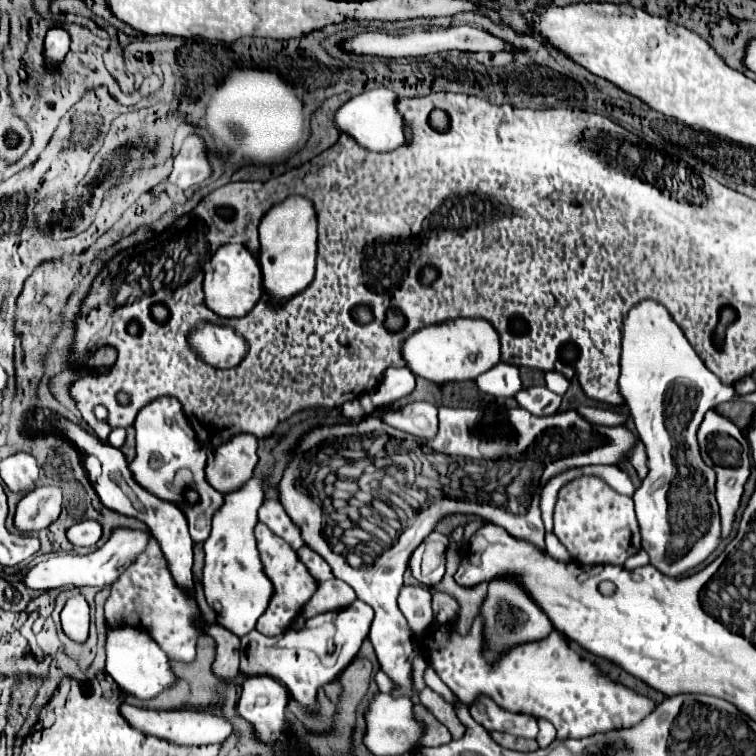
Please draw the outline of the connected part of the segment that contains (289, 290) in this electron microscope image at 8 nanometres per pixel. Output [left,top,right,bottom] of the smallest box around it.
[261,196,317,306]

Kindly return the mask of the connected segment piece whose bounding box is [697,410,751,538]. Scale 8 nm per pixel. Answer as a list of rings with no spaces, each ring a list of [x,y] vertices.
[[[709,410],[705,414],[705,420],[701,422],[699,430],[697,430],[697,442],[699,442],[699,450],[701,456],[705,460],[707,466],[711,466],[717,474],[717,482],[715,488],[719,490],[719,508],[721,508],[721,526],[723,526],[723,538],[729,536],[731,528],[733,528],[733,520],[735,520],[735,512],[739,510],[741,504],[741,496],[743,496],[743,484],[749,478],[749,458],[751,458],[751,450],[749,450],[749,442],[745,440],[743,432],[725,416],[721,416],[715,410]]]

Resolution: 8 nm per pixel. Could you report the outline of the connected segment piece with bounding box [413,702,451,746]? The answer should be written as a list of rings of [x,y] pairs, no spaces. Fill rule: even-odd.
[[[419,702],[413,704],[413,714],[425,726],[425,732],[419,740],[421,746],[441,746],[441,744],[451,742],[449,730],[423,704],[419,704]]]

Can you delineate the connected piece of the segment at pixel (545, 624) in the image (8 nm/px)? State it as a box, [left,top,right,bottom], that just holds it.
[481,578,553,660]

